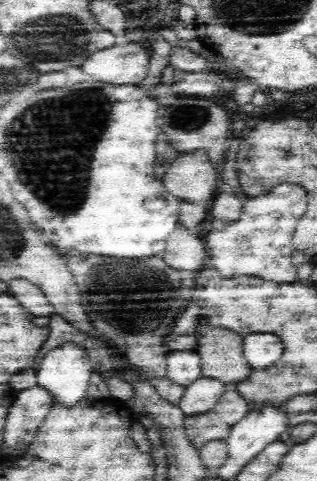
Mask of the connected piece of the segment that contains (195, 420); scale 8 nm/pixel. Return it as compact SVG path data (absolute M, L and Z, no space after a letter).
M210 410L210 412L204 412L204 414L186 416L184 418L184 430L186 430L190 444L196 450L202 450L206 444L210 444L214 440L226 442L228 434L232 432L232 426L222 424L216 410Z

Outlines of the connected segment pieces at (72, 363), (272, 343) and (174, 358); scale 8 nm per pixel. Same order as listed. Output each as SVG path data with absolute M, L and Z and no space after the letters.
M60 344L58 348L50 350L44 358L42 364L36 366L36 374L38 374L38 386L44 388L52 400L54 410L56 408L74 408L80 402L84 402L88 398L86 390L88 390L88 380L90 380L90 358L88 352L84 348L80 348L78 344Z
M248 334L244 336L244 358L254 372L264 372L282 356L282 340L274 334Z
M194 350L170 352L166 360L166 378L172 380L172 384L188 388L202 378L200 364L200 356Z

